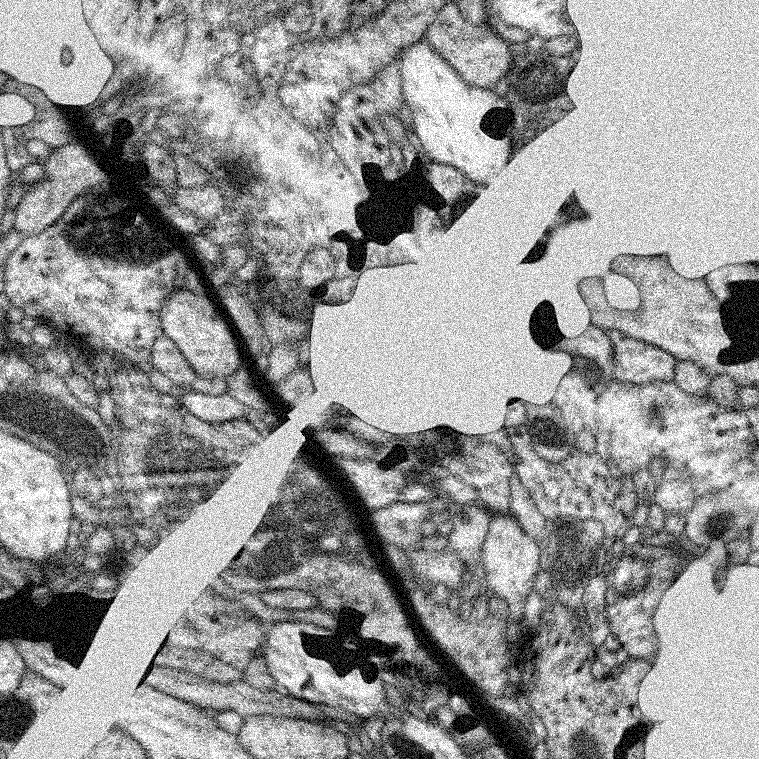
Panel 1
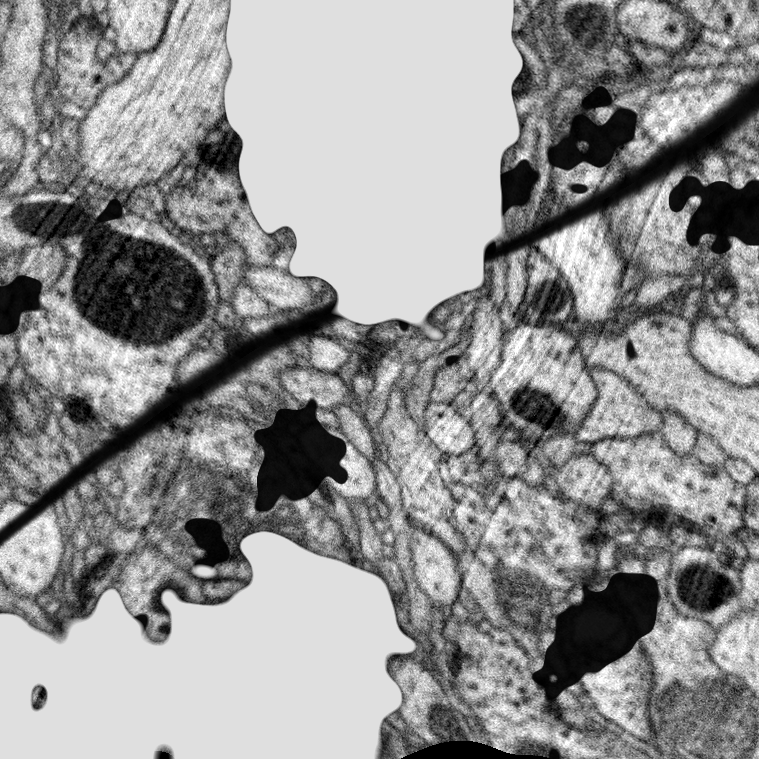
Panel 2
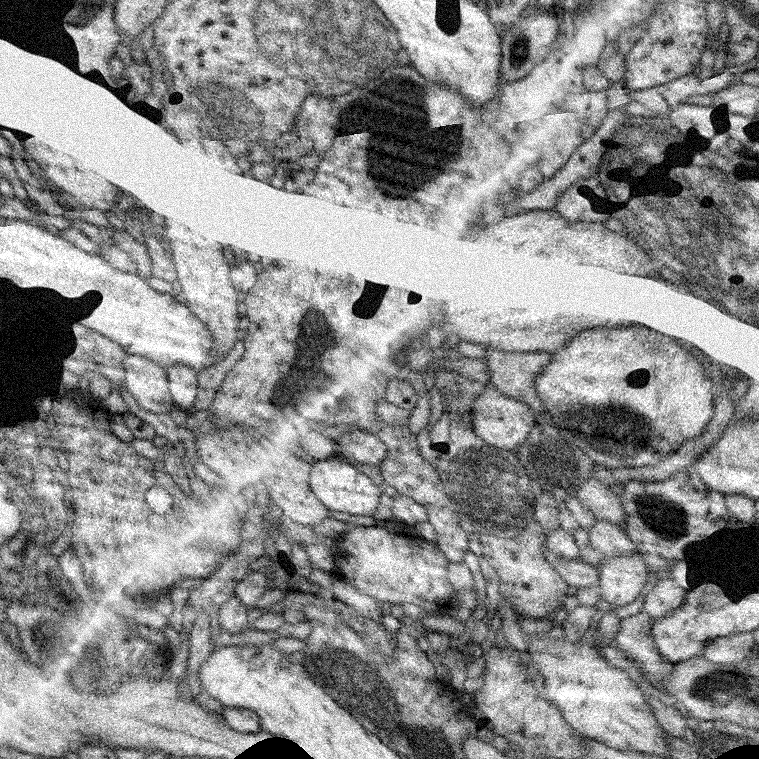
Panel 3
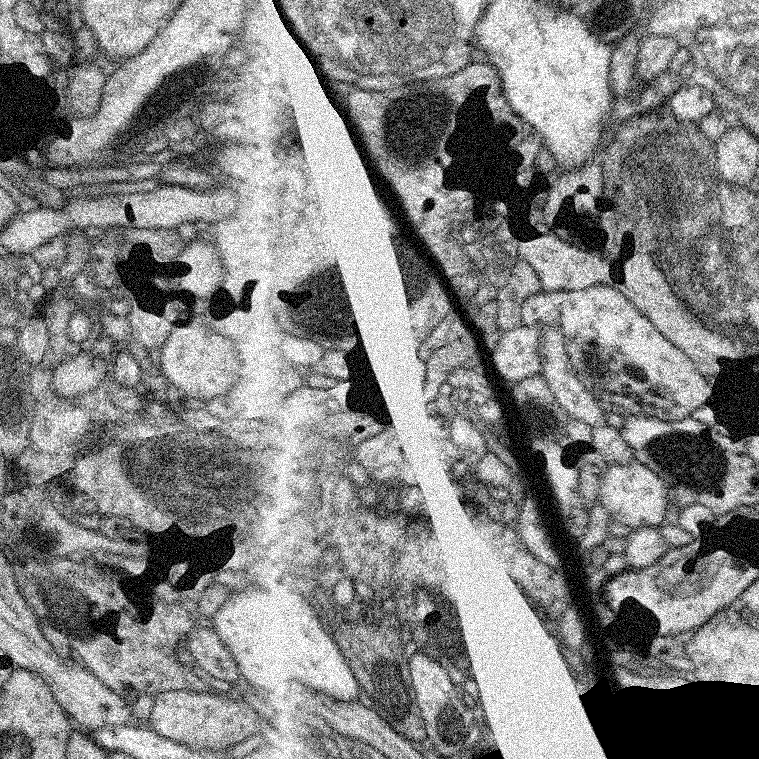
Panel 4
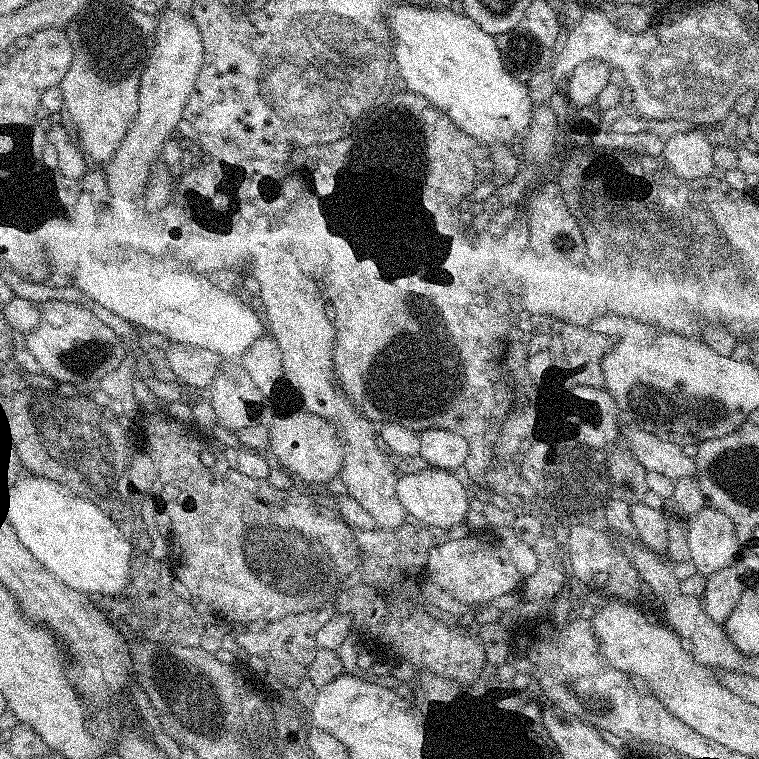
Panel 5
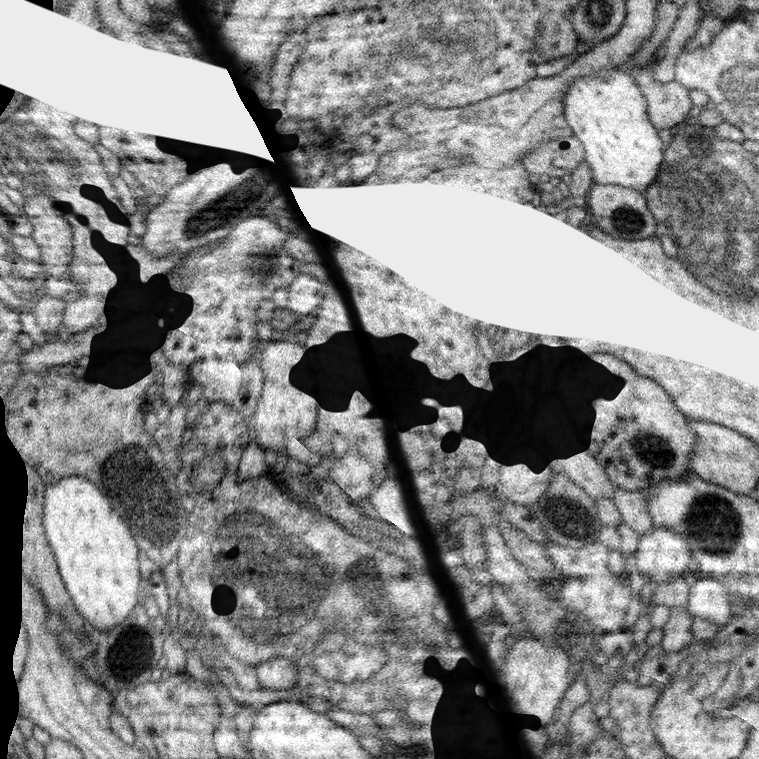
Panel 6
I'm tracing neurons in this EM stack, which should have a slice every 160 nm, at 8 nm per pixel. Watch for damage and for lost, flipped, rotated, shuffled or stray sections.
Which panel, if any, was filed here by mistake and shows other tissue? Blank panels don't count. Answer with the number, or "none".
none

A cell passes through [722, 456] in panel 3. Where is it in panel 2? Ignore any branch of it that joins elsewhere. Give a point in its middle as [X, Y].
[619, 411]

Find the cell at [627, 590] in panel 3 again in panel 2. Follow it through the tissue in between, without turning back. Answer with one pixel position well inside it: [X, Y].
[583, 479]

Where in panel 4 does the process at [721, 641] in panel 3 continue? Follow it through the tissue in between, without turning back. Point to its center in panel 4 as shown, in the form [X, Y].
[758, 596]

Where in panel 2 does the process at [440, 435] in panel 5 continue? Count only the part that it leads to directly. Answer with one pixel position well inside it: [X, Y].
[312, 388]

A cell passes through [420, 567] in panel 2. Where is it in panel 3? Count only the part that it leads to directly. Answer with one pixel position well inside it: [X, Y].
[604, 702]

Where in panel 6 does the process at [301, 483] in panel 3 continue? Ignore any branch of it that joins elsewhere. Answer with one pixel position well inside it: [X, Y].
[346, 444]

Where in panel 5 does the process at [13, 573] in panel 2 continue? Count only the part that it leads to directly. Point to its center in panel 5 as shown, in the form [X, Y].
[76, 540]

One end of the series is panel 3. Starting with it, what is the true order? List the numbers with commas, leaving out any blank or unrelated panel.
3, 5, 4, 6, 1, 2

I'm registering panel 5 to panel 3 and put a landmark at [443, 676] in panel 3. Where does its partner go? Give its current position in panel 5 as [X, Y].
[530, 672]

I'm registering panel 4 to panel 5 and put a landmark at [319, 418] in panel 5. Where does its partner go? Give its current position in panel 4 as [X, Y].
[231, 350]

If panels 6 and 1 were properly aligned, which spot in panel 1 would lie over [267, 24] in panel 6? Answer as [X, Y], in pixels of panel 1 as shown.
[98, 6]

